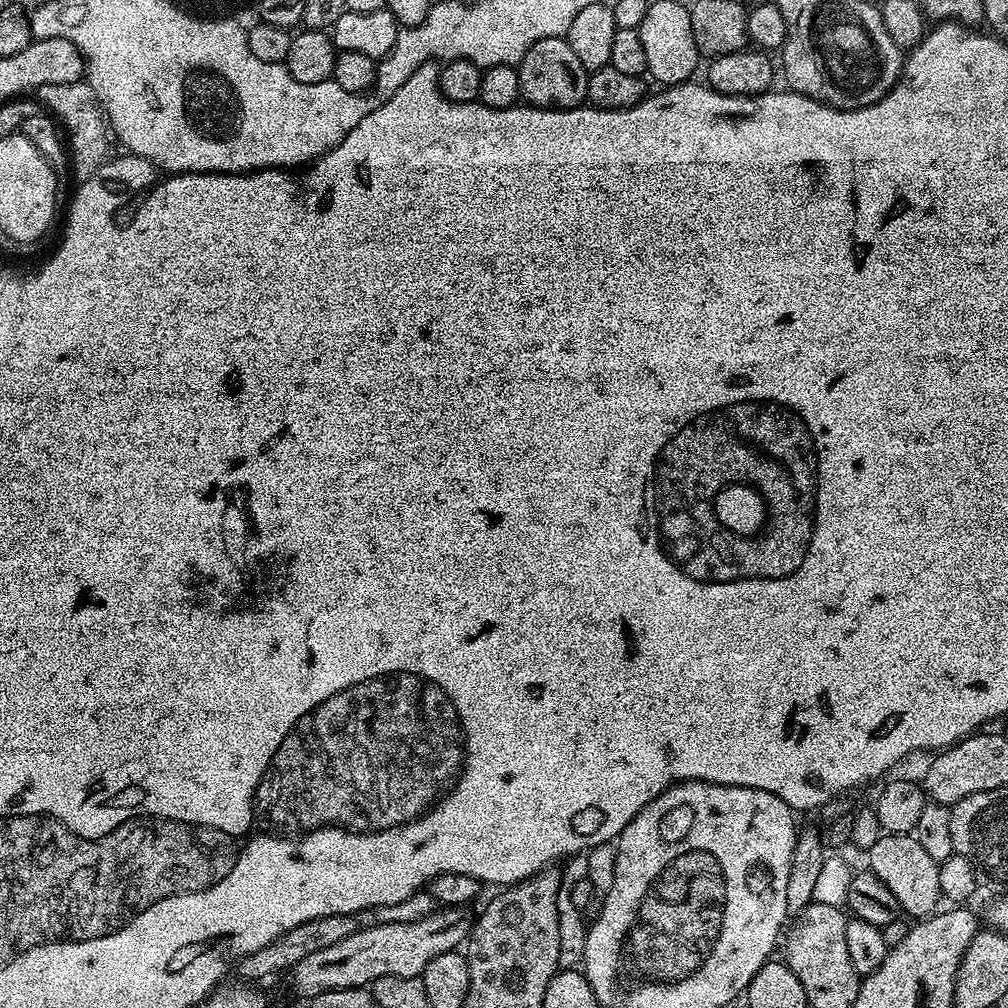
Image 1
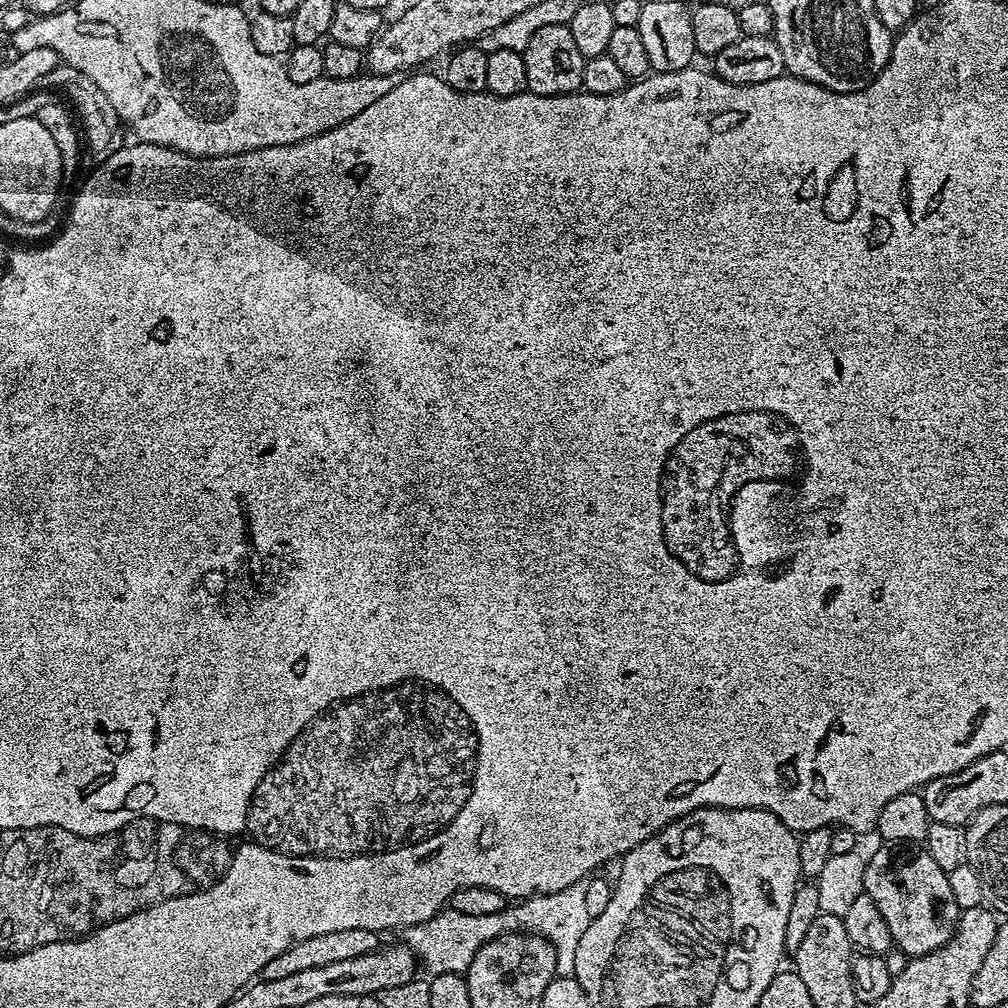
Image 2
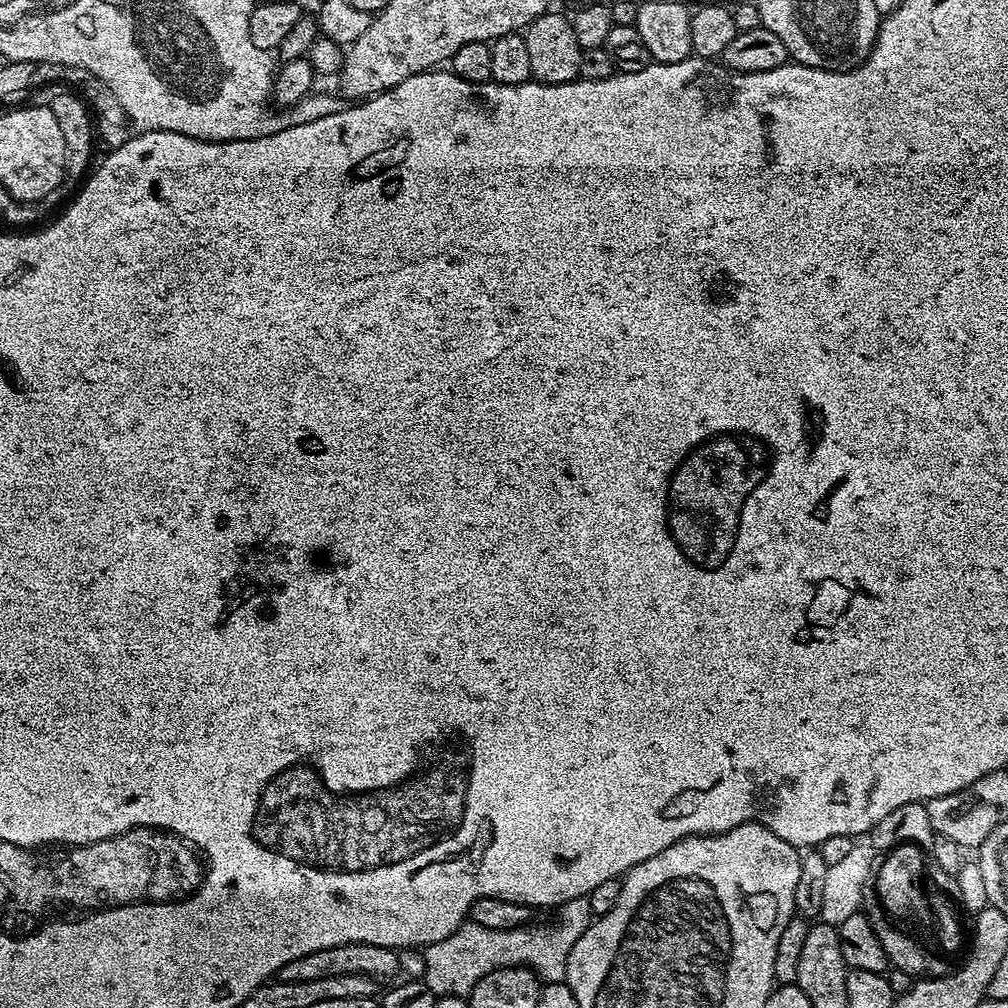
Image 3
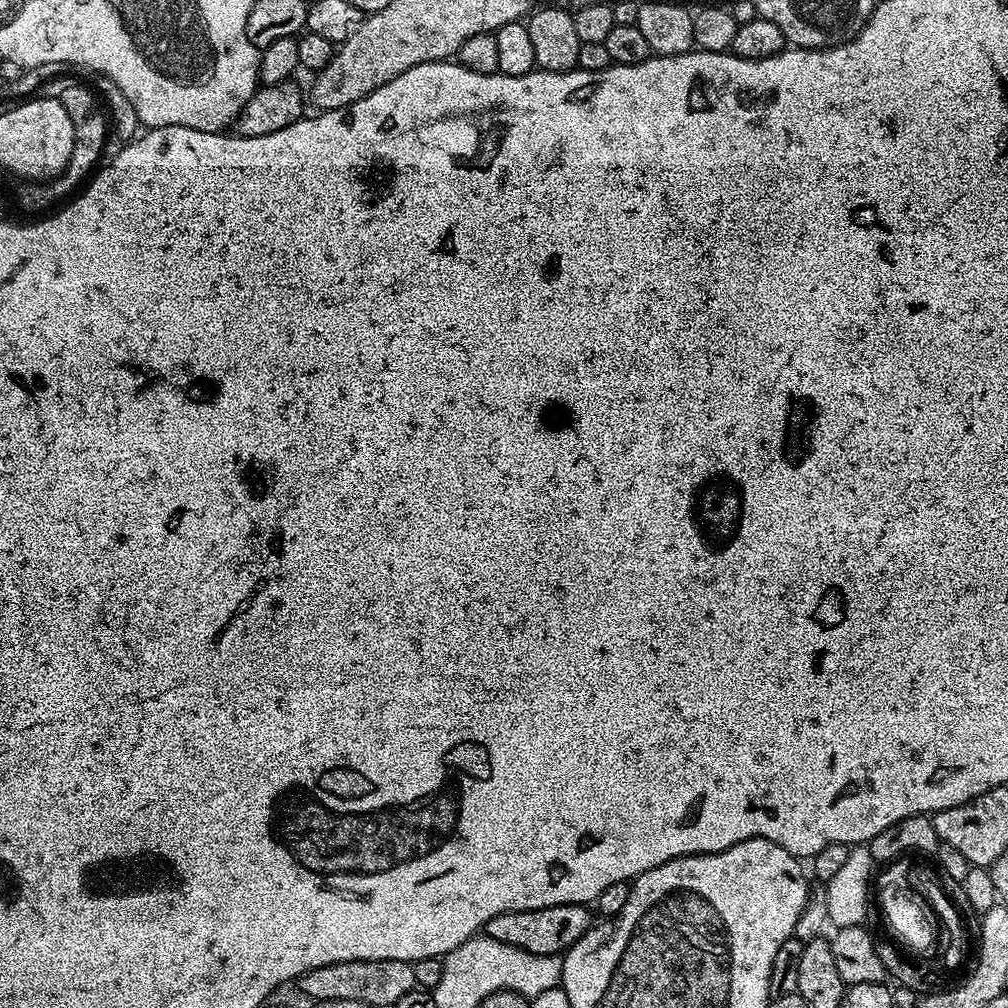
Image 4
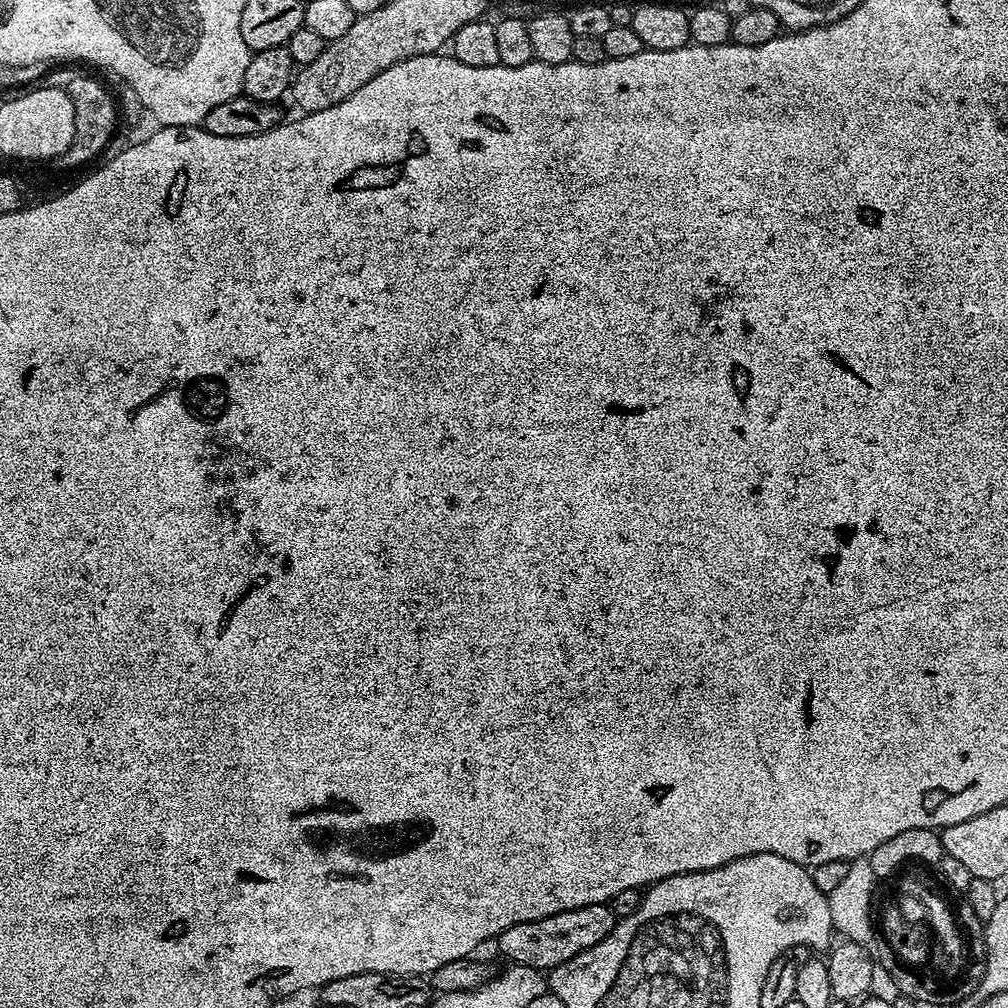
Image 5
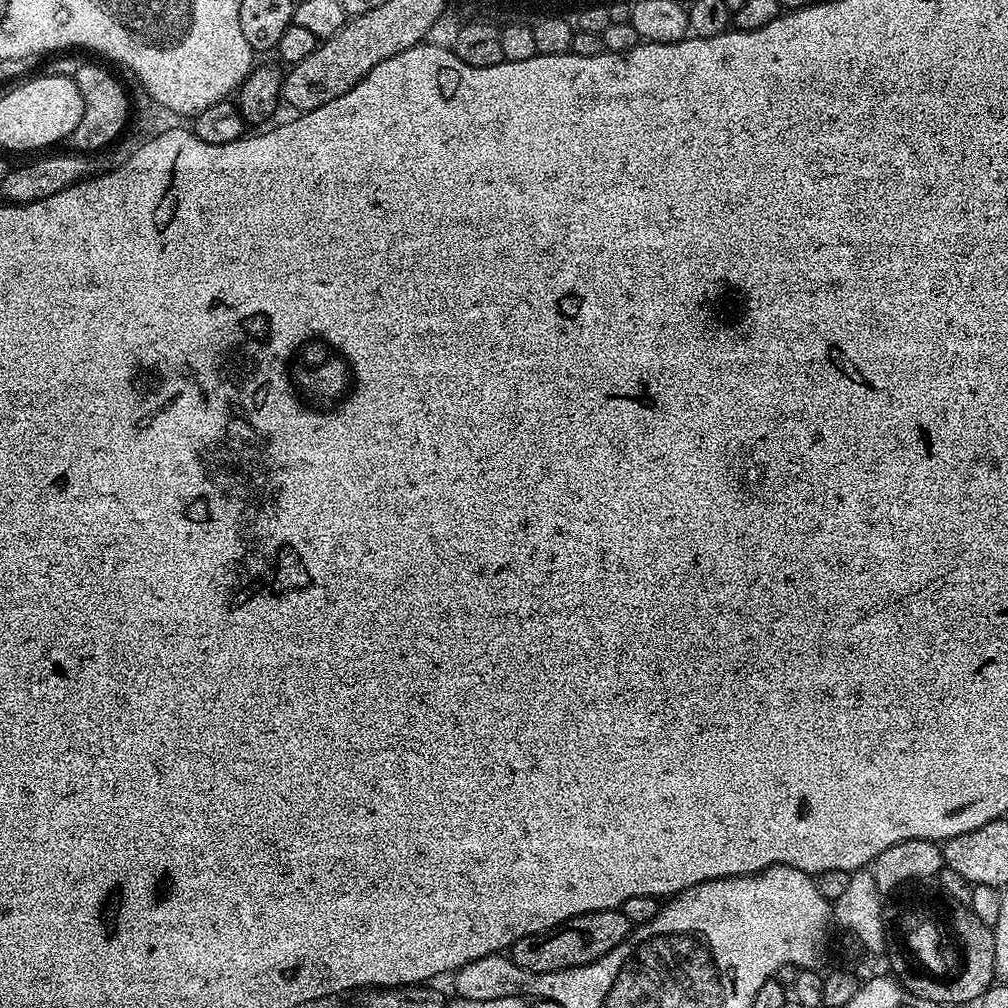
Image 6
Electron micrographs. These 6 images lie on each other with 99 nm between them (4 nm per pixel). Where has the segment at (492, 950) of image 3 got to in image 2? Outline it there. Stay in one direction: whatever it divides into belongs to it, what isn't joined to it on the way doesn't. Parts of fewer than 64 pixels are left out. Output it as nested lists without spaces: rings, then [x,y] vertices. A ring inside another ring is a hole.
[[[585,879],[578,880],[554,894],[525,897],[513,903],[516,904],[513,908],[512,905],[505,907],[498,914],[458,914],[458,910],[448,906],[434,918],[403,929],[402,936],[415,953],[419,967],[437,976],[467,973],[476,951],[494,938],[508,932],[535,934],[554,946],[557,976],[570,976],[574,970],[574,950],[578,950],[578,942],[582,942],[582,934],[586,934],[586,926],[592,921],[592,915],[586,910],[587,884]]]

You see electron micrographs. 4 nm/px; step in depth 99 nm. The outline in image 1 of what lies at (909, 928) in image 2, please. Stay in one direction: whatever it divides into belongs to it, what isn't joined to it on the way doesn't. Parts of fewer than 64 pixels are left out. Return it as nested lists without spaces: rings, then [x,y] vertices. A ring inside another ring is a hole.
[[[882,834],[874,846],[866,850],[868,856],[867,871],[873,872],[894,894],[900,903],[901,913],[912,918],[927,918],[937,911],[941,903],[940,886],[938,884],[938,870],[940,865],[937,860],[930,858],[926,850],[912,834]]]

